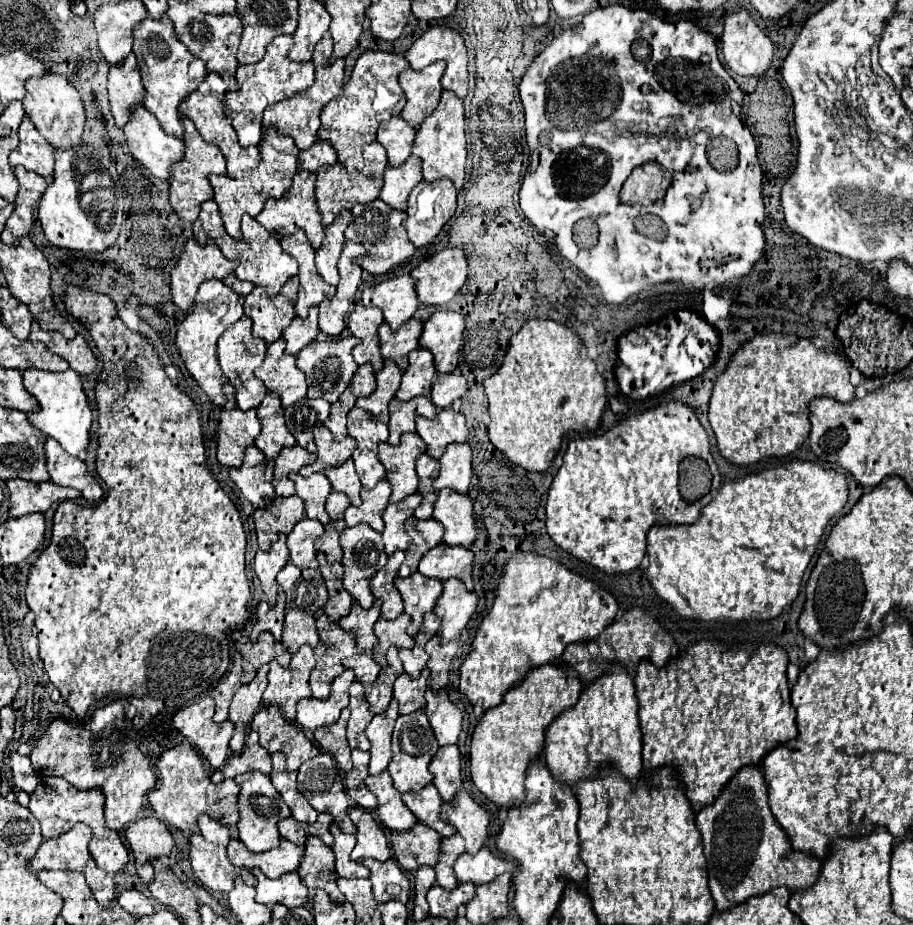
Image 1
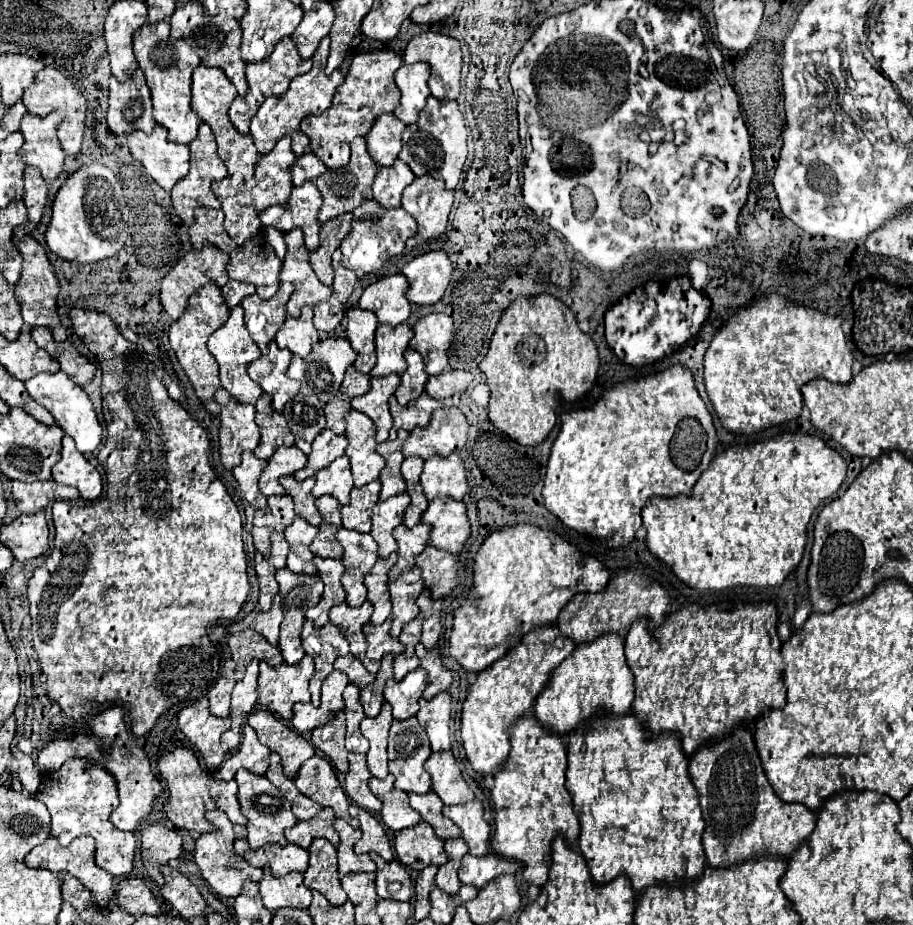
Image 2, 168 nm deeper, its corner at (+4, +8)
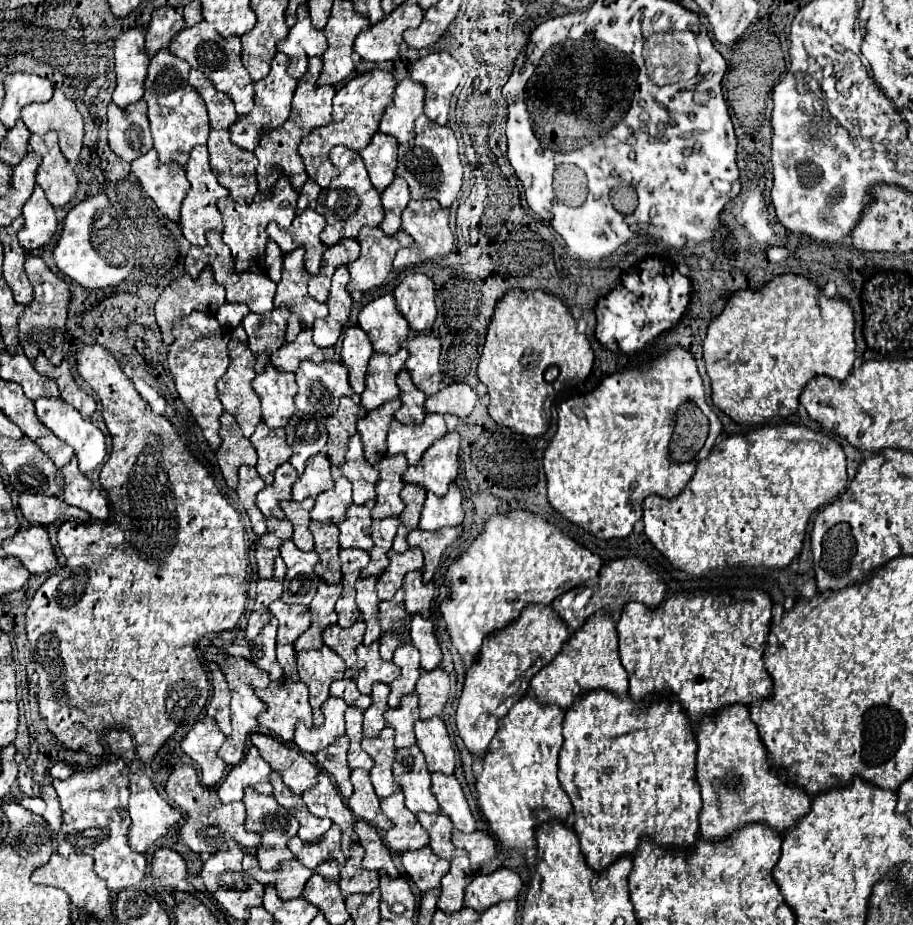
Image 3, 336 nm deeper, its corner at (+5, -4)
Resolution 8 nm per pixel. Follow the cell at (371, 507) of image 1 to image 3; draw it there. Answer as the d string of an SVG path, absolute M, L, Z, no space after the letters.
M368 500L364 506L352 504L346 512L346 520L338 524L340 528L340 546L342 548L362 548L366 552L372 550L370 510L374 508L374 500Z

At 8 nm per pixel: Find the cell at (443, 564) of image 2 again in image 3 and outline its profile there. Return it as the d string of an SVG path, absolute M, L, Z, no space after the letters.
M422 570L410 572L404 578L404 592L406 592L406 610L410 614L420 614L424 618L430 618L430 606L436 598L436 584L422 580Z

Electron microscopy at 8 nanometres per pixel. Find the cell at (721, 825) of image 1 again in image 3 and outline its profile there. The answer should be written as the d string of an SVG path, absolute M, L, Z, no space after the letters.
M734 704L724 708L724 712L720 710L714 720L704 718L702 722L704 724L696 730L696 778L704 802L700 812L702 838L706 842L724 842L750 822L762 822L780 836L792 830L798 820L808 814L812 800L802 792L802 788L780 782L780 778L766 768L764 744L750 720L748 708Z

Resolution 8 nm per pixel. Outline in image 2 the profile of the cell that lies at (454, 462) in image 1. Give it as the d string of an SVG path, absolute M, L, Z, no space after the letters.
M457 454L447 458L433 456L433 460L425 462L421 474L421 486L425 490L427 500L435 500L441 496L463 500L467 492L467 476L463 460Z

